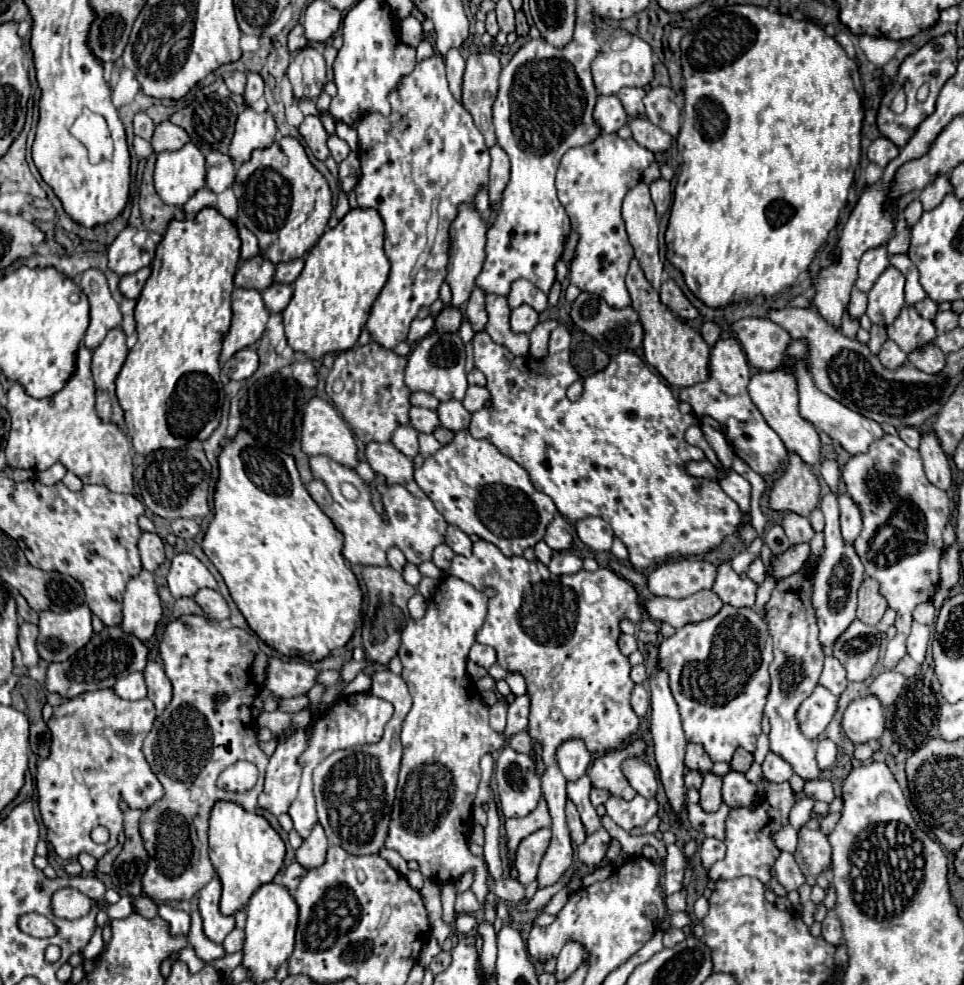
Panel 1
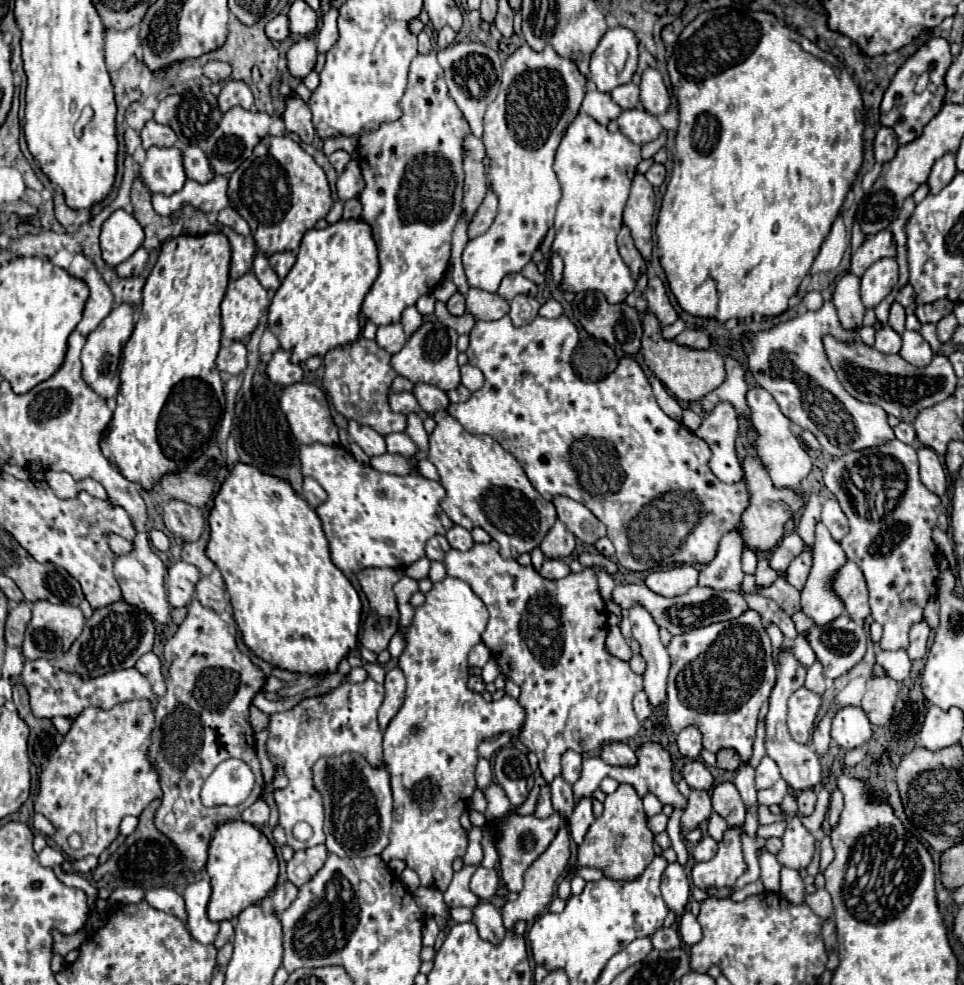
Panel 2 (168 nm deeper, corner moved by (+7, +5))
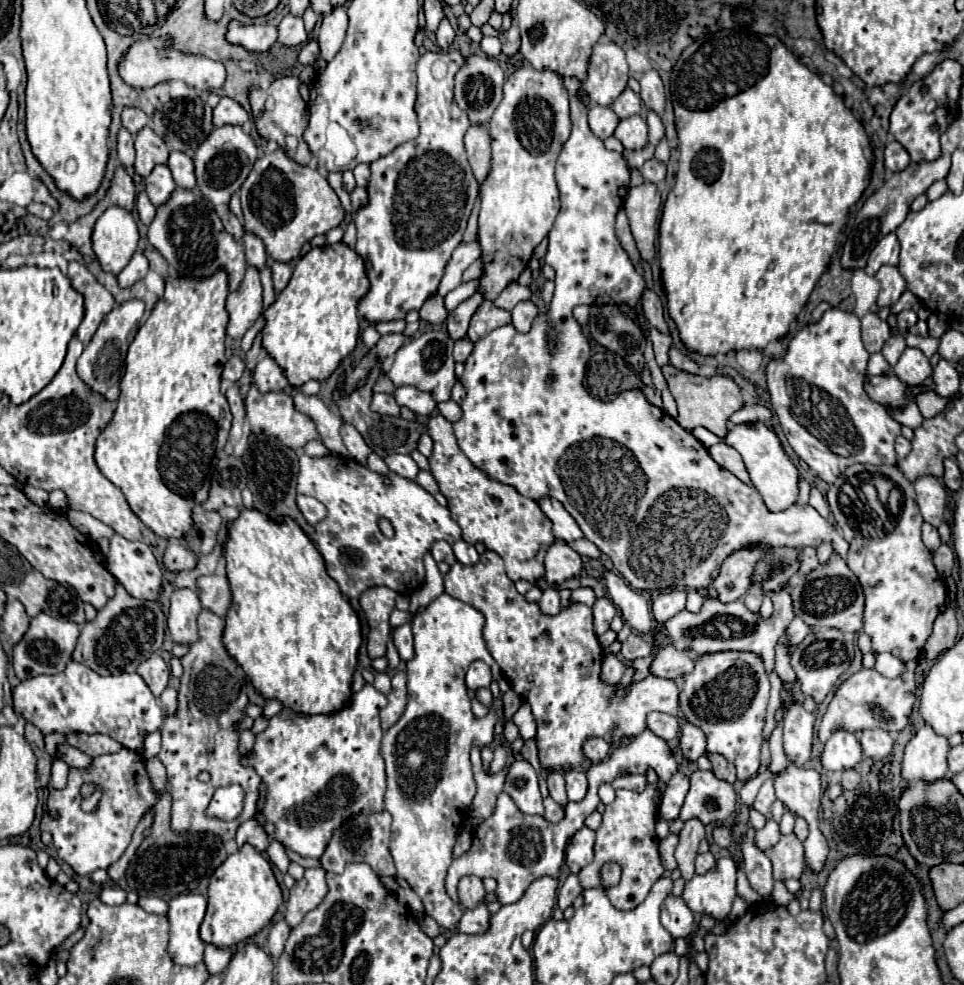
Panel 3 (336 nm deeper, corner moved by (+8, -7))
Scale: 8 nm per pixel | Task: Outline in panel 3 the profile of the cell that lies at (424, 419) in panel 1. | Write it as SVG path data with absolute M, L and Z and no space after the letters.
M375 393L371 399L371 409L381 415L399 415L399 405L389 393Z

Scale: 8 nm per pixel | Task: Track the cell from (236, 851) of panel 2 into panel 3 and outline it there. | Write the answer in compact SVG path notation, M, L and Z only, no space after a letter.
M251 845L229 855L209 881L209 905L201 923L201 941L227 949L263 931L283 903L283 895L269 861Z

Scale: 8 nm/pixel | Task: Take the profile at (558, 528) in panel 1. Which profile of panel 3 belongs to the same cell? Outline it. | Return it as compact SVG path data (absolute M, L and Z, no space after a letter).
M555 541L545 555L545 581L549 585L561 585L581 573L583 561L565 541Z

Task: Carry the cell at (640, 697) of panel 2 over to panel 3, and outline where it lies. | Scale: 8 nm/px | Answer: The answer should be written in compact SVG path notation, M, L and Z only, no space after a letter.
M649 713L647 727L655 735L659 735L659 737L663 737L667 741L671 741L671 739L675 739L679 735L679 719L673 717L673 715L667 715L667 713Z

